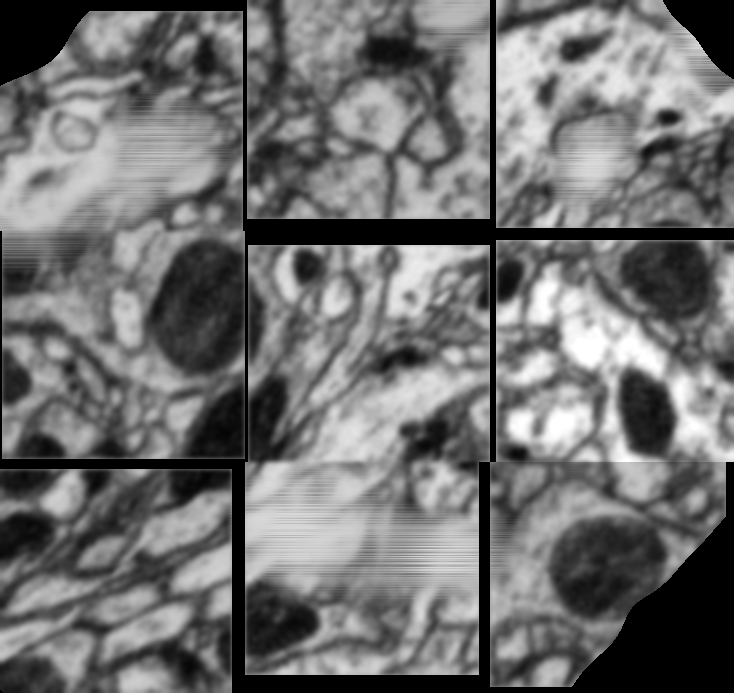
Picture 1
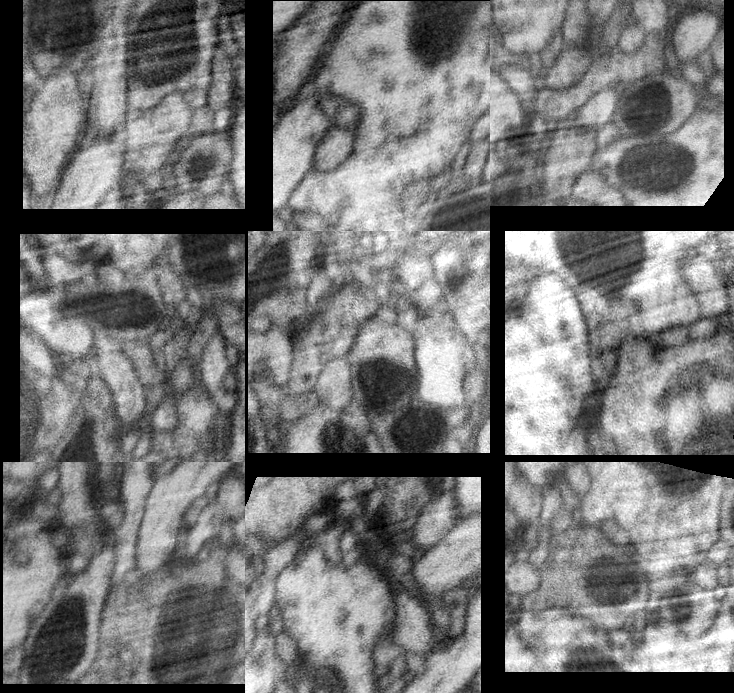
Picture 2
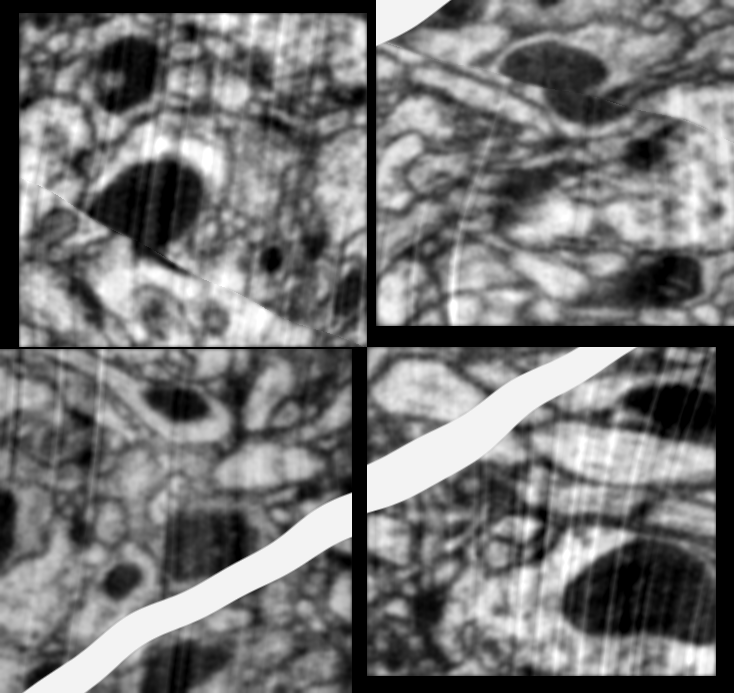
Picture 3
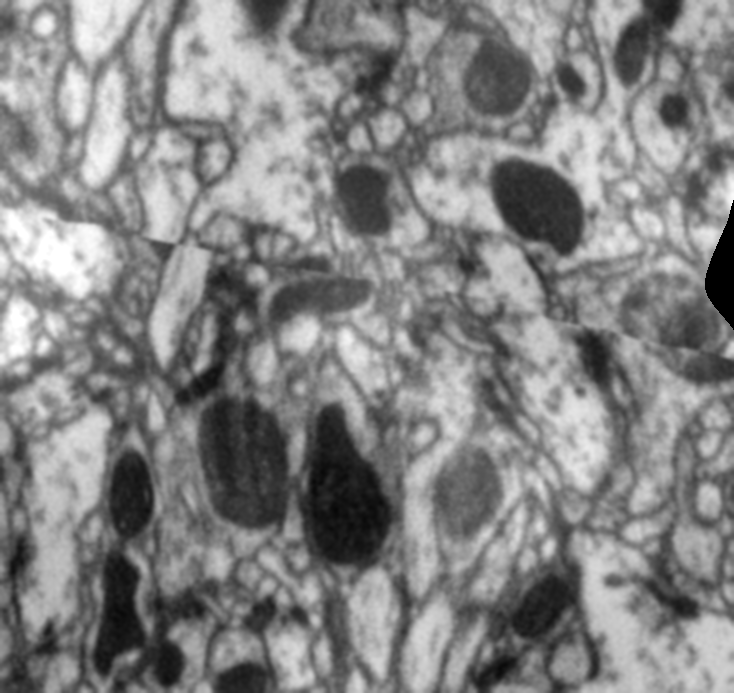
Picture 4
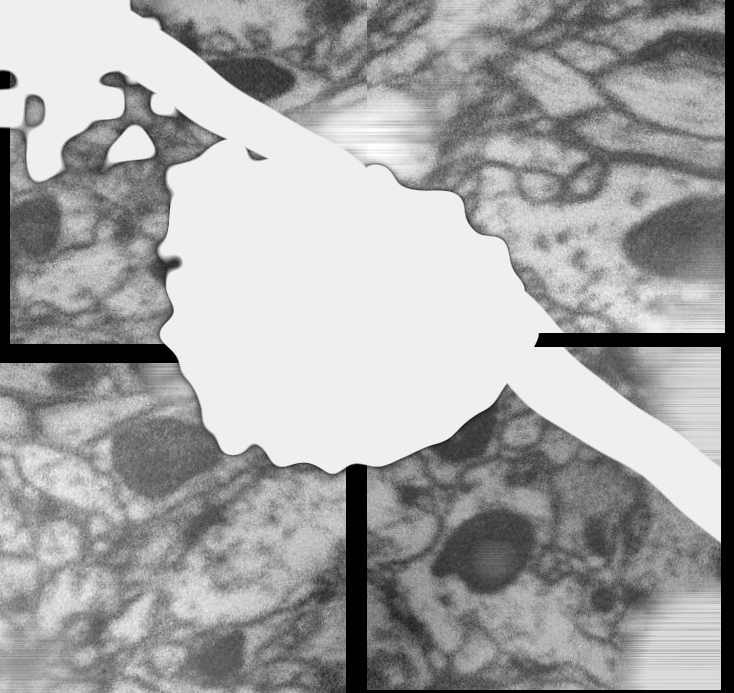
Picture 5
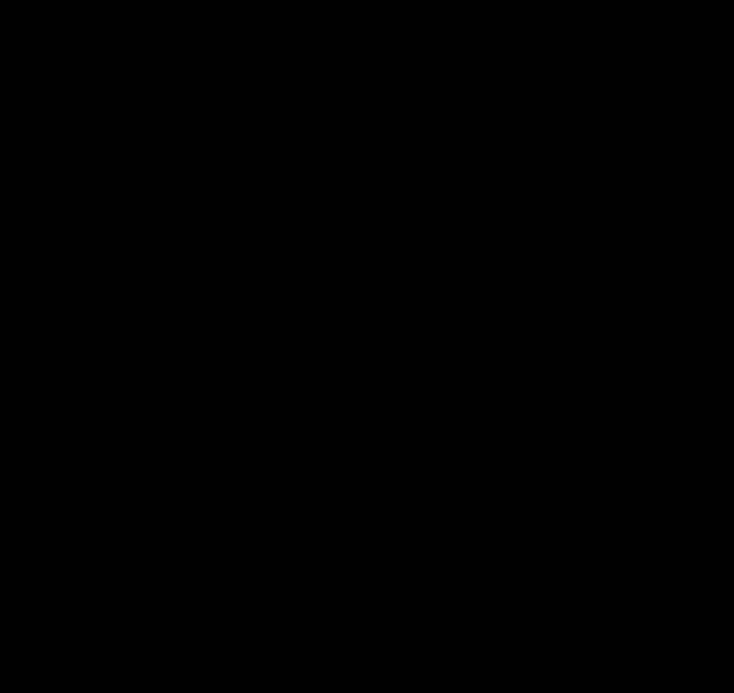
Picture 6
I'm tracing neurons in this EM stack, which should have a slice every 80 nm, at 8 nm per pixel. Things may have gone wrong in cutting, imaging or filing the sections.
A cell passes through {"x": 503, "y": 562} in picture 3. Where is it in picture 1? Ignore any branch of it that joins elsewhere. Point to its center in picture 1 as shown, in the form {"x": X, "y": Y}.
{"x": 430, "y": 143}

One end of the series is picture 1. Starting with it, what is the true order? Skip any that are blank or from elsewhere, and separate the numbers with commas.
1, 4, 2, 5, 3

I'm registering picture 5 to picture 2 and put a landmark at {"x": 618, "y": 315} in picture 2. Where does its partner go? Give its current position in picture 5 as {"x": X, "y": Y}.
{"x": 429, "y": 584}

